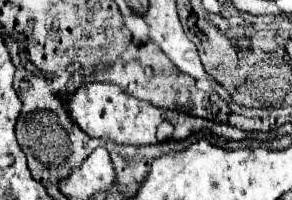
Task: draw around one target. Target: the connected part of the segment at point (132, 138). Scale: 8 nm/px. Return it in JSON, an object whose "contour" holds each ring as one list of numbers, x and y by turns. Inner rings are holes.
{"contour":[[90,83,84,85,82,89,78,89,74,95,66,97,66,107,72,115,72,121,76,121,76,125,86,131,90,137,98,137,98,139,108,139,120,145,134,145,134,147,142,147,142,145,156,145,156,127,162,121,170,121,176,131,174,131,174,139,186,139,192,129,188,129,186,125,180,123,180,111,168,111,168,109,158,109,146,101,138,101,134,97,128,97,126,93,122,93,120,87,116,85,108,85,108,83]]}

